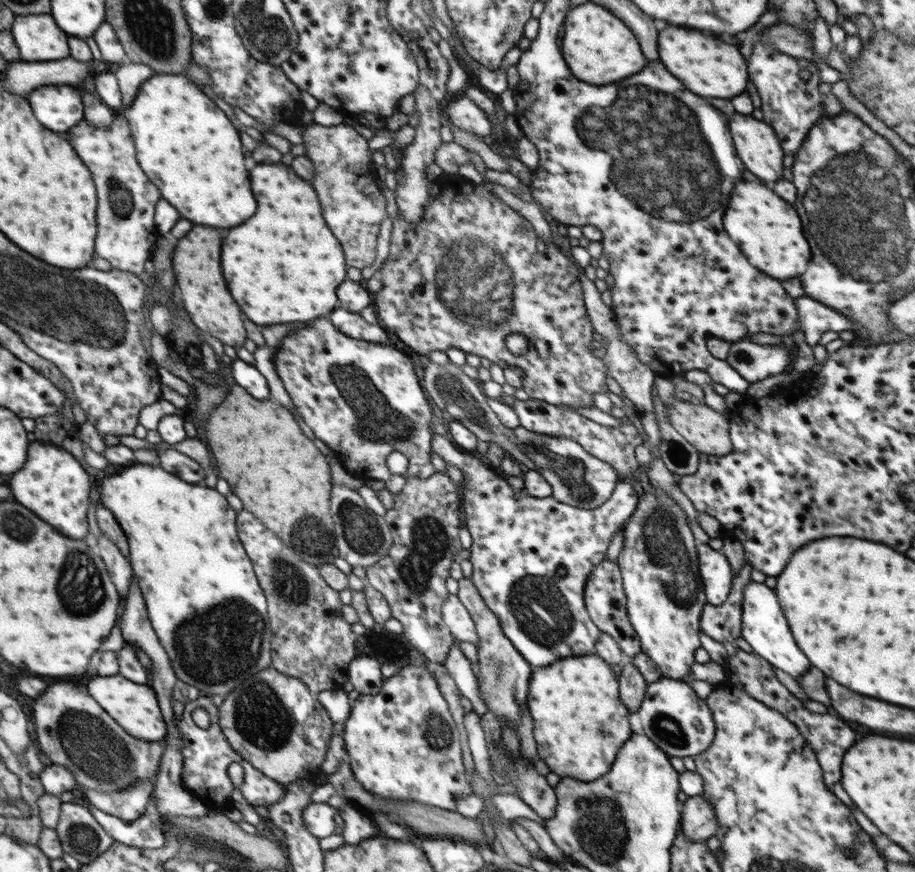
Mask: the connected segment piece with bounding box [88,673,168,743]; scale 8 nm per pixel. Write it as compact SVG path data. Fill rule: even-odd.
M120 674L96 676L88 682L88 690L96 702L124 728L130 736L148 743L156 743L167 736L167 726L163 714L158 708L158 700L152 688L144 684L134 684Z

